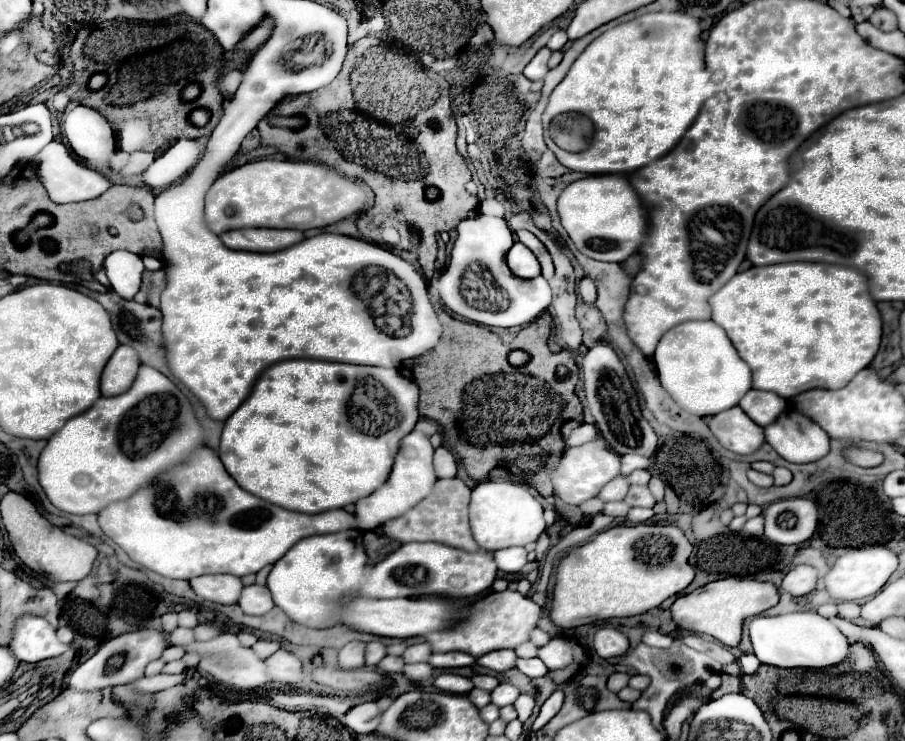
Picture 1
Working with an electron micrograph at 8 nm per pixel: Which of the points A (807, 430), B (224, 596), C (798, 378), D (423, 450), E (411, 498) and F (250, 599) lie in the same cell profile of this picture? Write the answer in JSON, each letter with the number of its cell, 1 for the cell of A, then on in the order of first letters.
{"A":1,"B":2,"C":3,"D":4,"E":4,"F":5}

